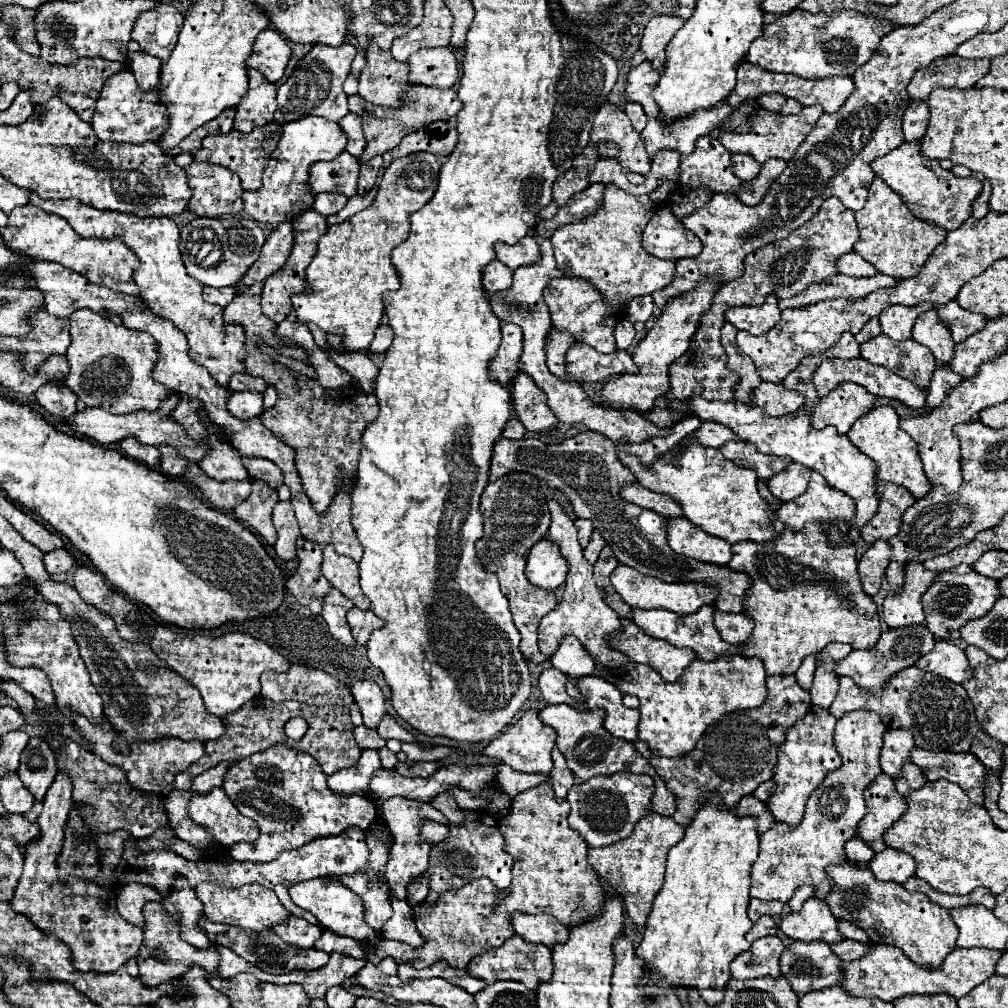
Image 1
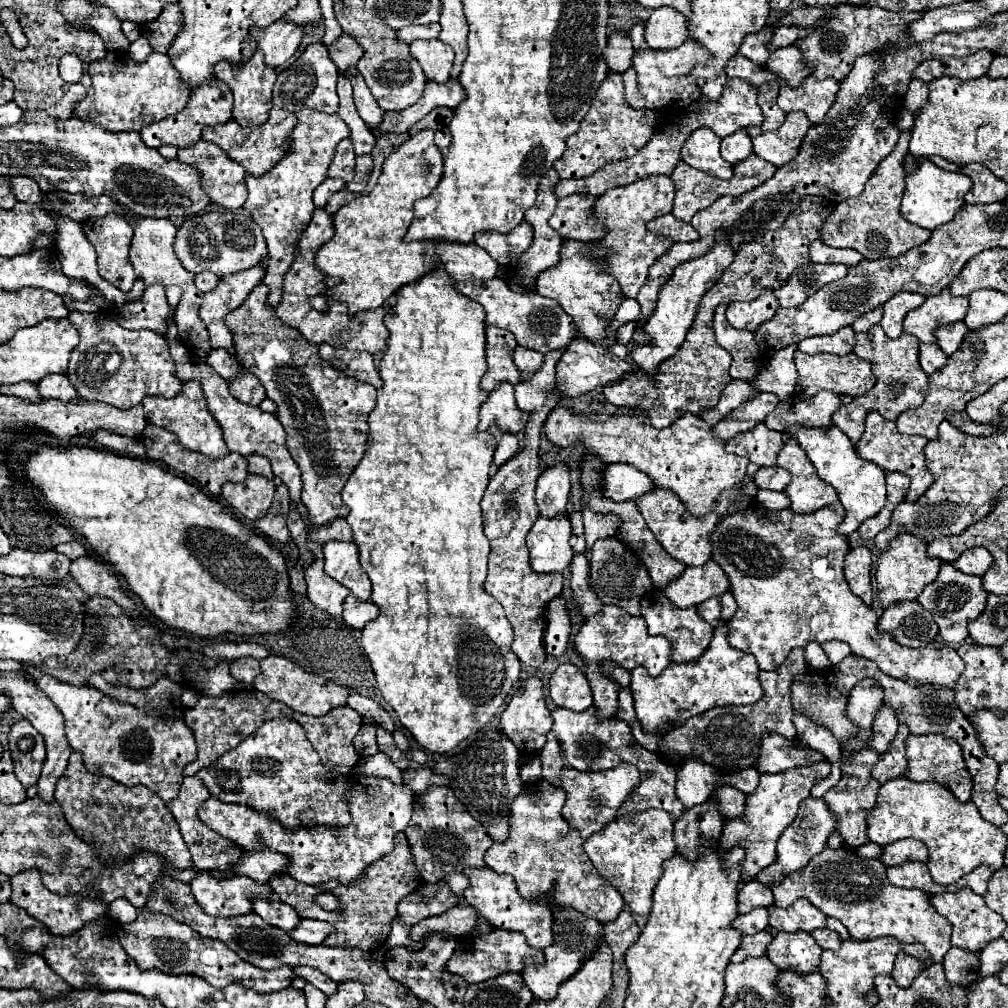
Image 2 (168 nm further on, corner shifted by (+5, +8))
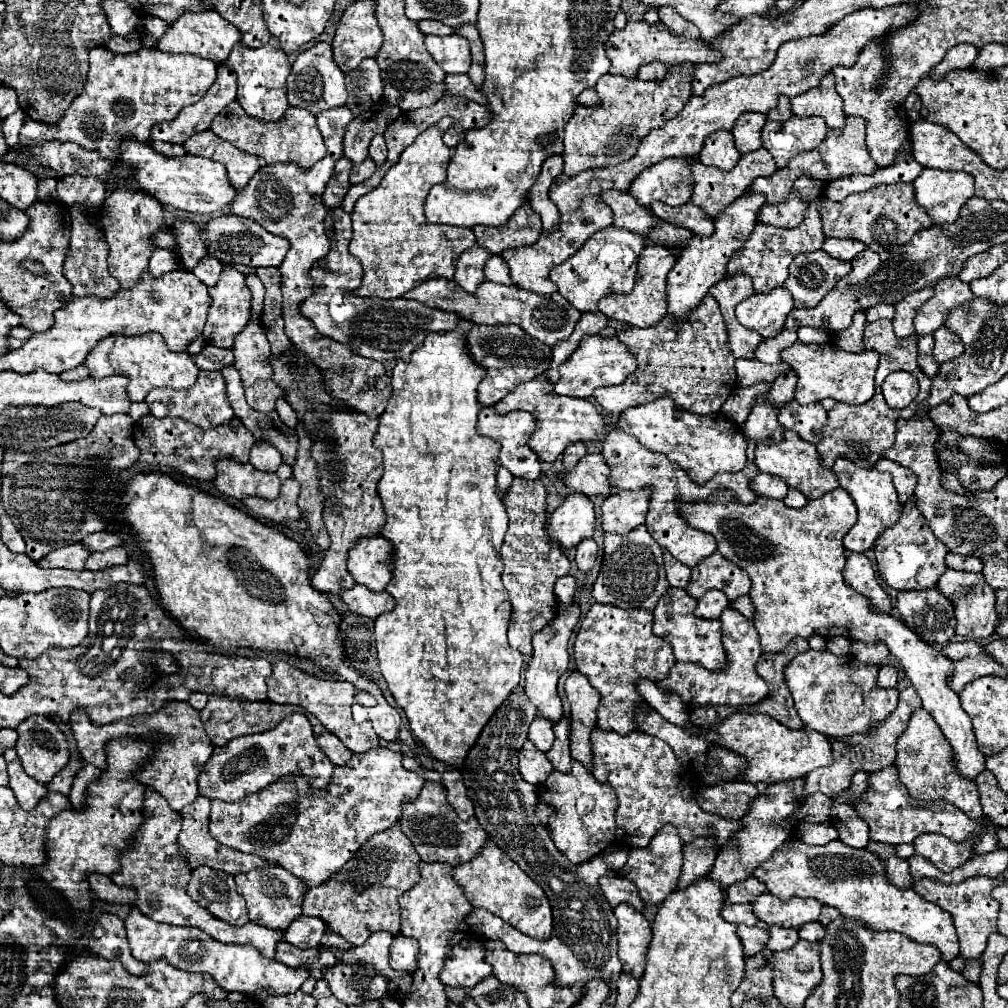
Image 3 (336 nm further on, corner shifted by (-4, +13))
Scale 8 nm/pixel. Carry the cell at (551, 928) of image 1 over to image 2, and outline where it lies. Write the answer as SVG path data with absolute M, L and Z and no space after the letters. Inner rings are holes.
M465 868L465 876L469 876L471 884L465 890L465 900L471 904L483 918L487 918L495 928L517 930L525 934L529 946L545 950L553 944L553 912L543 902L529 902L519 896L513 876L497 874L491 868Z

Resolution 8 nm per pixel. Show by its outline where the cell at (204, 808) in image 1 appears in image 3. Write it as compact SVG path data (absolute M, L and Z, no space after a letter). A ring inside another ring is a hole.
M376 747L366 753L354 753L350 757L350 763L336 767L326 791L314 791L314 787L310 787L306 779L302 779L302 775L286 775L286 779L272 783L272 787L246 795L240 801L212 801L208 829L218 843L242 853L252 853L262 859L276 861L280 867L302 879L308 887L318 887L332 873L338 873L366 839L396 823L402 813L402 803L410 799L414 801L422 785L424 779L418 773L406 771L402 767L400 751Z

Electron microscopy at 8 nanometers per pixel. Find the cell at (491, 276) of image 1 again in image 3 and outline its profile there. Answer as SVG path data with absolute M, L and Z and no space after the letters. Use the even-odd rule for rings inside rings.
M444 117L420 133L416 141L404 149L400 161L384 175L382 183L356 201L352 213L354 237L350 241L350 253L356 255L364 267L362 285L354 291L358 297L396 299L426 279L454 279L460 253L476 243L472 229L428 225L424 217L424 201L430 187L446 179L450 149L444 145L442 137L453 122L451 117Z

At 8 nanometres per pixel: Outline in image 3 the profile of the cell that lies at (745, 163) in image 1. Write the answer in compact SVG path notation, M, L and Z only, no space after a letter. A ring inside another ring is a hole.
M746 113L736 119L732 133L736 139L736 149L740 153L750 153L750 151L762 147L760 131L762 131L764 123L766 123L766 115L762 115L762 113Z

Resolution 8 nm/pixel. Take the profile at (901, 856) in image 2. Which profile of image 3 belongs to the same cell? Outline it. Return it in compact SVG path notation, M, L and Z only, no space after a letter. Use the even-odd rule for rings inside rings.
M974 829L970 839L956 843L938 833L924 833L914 839L914 847L916 847L916 855L928 859L940 871L950 873L952 869L960 867L974 855L972 847L980 835L982 835L982 829Z

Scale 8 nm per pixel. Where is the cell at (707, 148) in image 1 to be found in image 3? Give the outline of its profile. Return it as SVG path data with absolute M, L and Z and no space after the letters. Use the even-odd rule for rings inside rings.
M714 131L706 137L704 147L700 151L700 163L702 165L714 165L722 171L734 169L734 165L740 159L740 153L734 145L732 131Z

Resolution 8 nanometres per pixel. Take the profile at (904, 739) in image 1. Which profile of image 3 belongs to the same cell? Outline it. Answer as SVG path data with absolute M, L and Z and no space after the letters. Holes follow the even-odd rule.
M808 649L786 665L784 677L802 723L828 737L864 733L872 723L884 721L898 705L898 689L878 687L878 667L866 667L854 655L840 657L830 651Z

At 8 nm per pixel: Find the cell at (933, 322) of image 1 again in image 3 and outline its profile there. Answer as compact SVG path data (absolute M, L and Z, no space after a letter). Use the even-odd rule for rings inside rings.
M946 277L940 279L934 285L934 297L930 301L926 301L920 311L916 313L914 325L916 325L916 333L918 335L926 335L926 333L934 333L944 319L948 317L950 309L972 301L974 295L970 291L970 287L966 283L962 283L958 277Z

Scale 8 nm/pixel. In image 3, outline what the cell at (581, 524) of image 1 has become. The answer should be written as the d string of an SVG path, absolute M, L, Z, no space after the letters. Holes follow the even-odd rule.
M584 539L584 541L576 547L576 557L574 557L578 571L588 573L588 571L594 567L596 557L598 557L598 545L596 545L596 541L594 541L594 539Z

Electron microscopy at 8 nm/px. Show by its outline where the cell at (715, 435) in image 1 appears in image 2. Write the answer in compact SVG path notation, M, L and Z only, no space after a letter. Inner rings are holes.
M761 392L753 400L745 402L741 408L729 412L721 422L717 422L717 426L711 426L711 434L717 436L719 440L727 442L733 436L761 424L765 420L765 416L769 412L773 412L777 402L779 402L777 396L773 396L771 392Z

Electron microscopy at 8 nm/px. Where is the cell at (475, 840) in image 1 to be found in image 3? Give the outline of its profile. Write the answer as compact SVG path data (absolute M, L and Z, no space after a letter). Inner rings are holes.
M434 781L424 783L418 799L404 803L400 827L416 847L416 853L420 855L422 861L426 863L444 861L450 863L452 867L470 861L478 851L482 851L488 837L476 819L464 823L456 817L454 809L446 801L446 789L442 787L442 783L434 783Z

